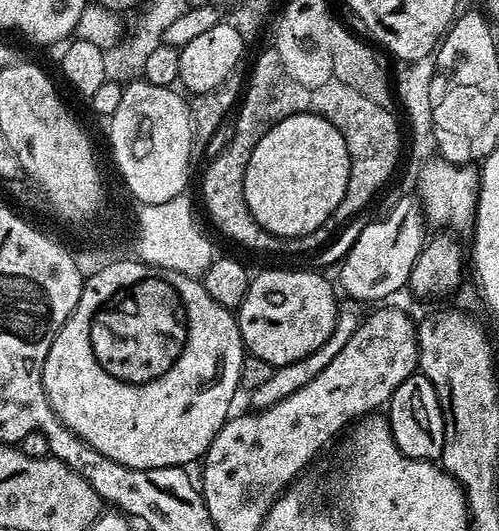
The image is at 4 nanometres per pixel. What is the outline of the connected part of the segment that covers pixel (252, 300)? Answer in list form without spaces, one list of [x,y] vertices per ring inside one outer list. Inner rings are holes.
[[[268,268],[251,277],[246,298],[240,303],[238,319],[245,349],[262,358],[275,369],[298,362],[326,338],[336,325],[338,303],[337,289],[324,276],[316,272],[299,272],[296,268]]]

